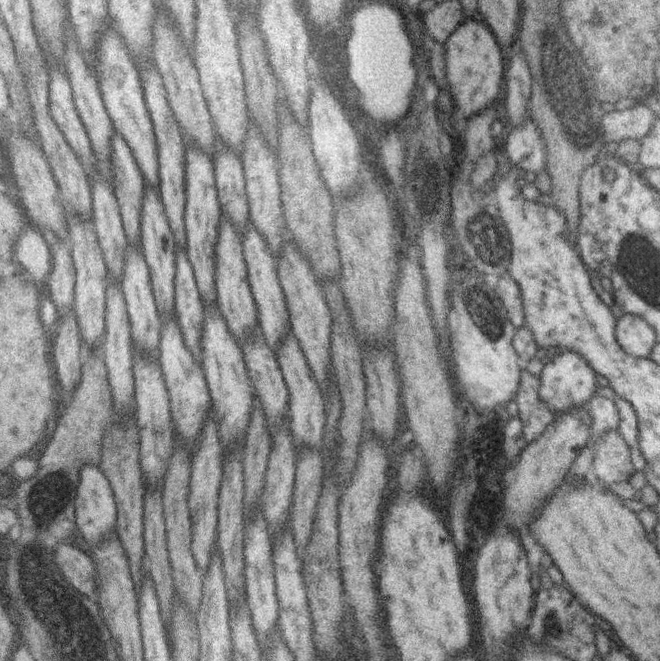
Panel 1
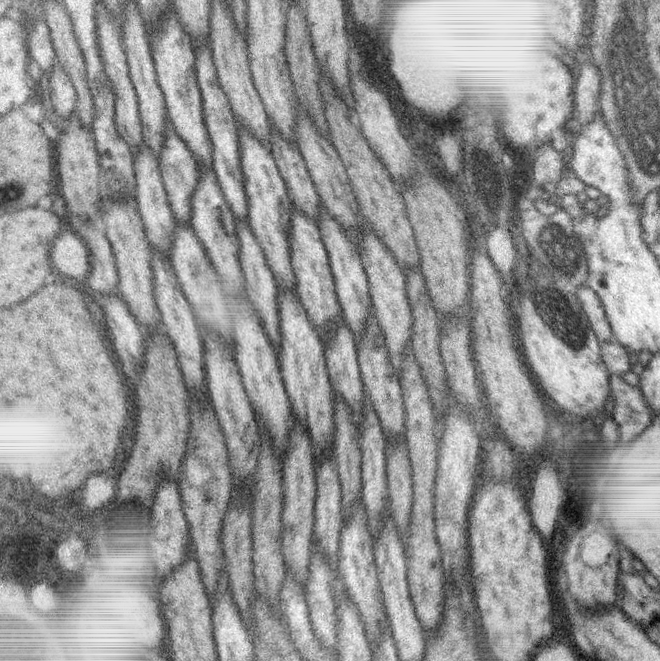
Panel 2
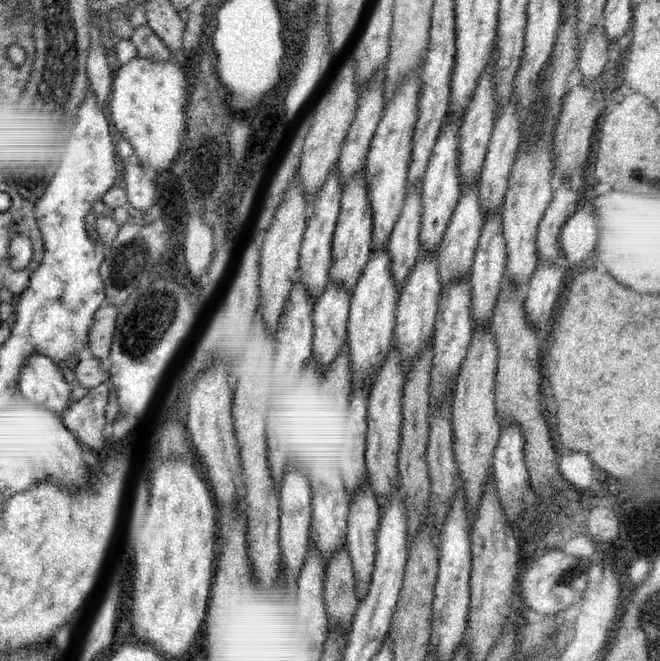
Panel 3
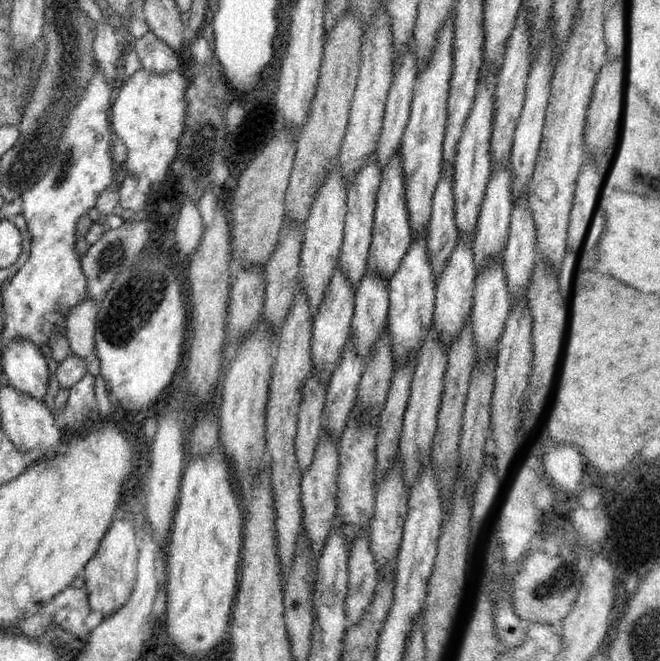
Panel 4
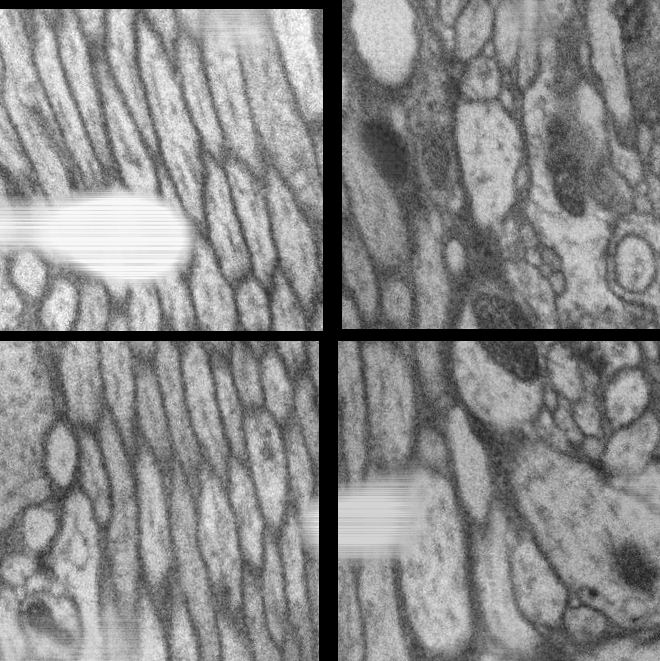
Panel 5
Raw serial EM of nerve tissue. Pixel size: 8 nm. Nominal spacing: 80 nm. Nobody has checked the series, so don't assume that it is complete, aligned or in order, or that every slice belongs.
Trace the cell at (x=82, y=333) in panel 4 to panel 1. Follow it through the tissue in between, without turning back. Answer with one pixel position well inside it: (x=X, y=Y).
(x=506, y=288)

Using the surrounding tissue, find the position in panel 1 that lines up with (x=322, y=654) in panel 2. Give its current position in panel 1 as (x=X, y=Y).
(x=214, y=607)

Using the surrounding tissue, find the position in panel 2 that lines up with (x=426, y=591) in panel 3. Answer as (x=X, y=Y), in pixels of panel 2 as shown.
(x=257, y=625)

